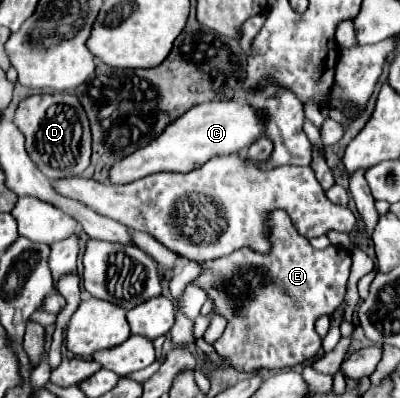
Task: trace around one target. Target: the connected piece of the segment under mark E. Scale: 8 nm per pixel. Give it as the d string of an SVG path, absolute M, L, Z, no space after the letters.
M275 210L271 214L271 254L257 254L249 248L235 250L229 256L217 258L213 262L203 262L205 272L195 280L205 288L207 296L215 302L217 314L229 320L225 334L213 344L215 350L225 356L237 370L257 370L257 368L285 368L311 360L321 350L321 338L315 332L315 320L323 314L333 314L345 296L345 284L351 270L351 256L343 248L327 246L325 250L315 250L307 238L303 238L287 212Z

